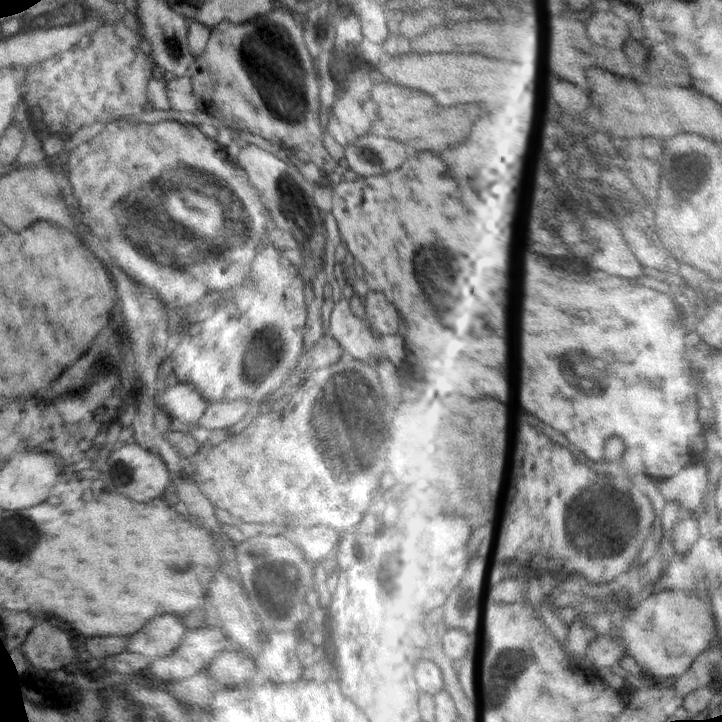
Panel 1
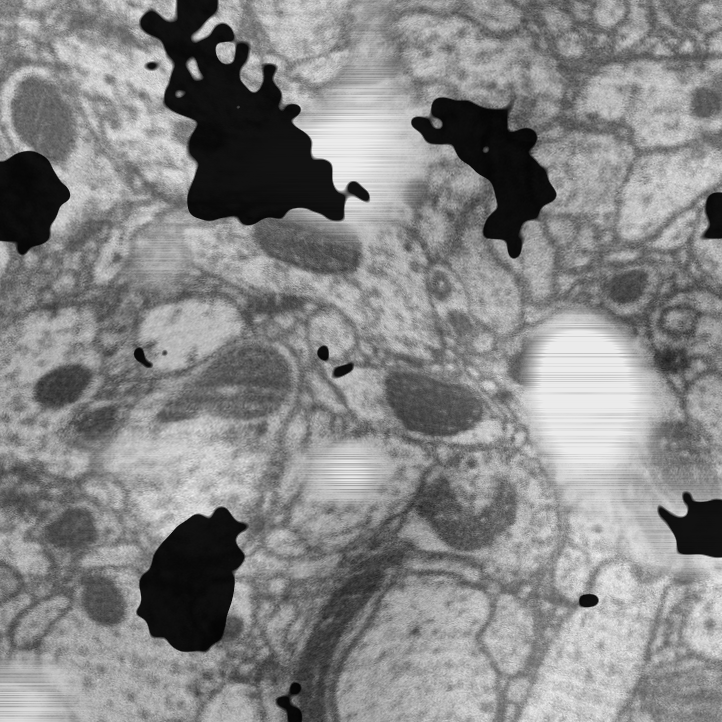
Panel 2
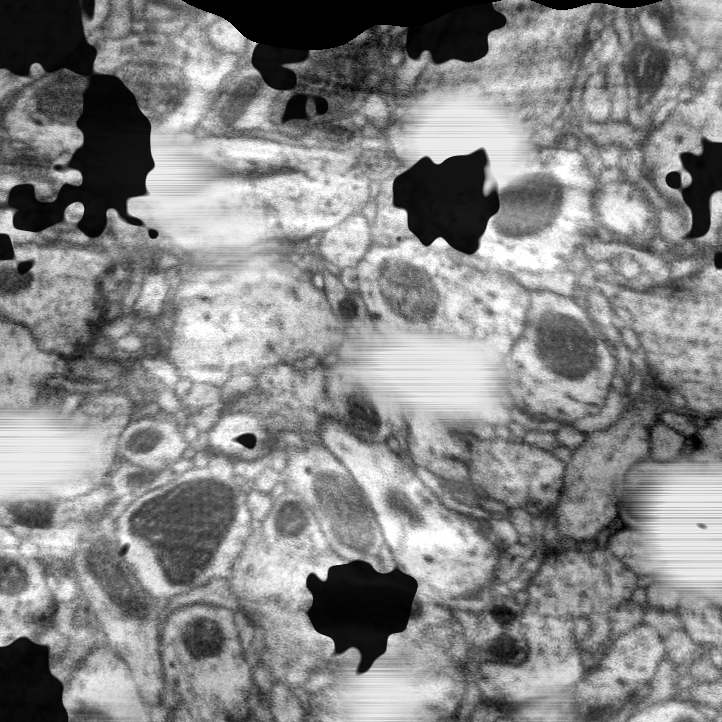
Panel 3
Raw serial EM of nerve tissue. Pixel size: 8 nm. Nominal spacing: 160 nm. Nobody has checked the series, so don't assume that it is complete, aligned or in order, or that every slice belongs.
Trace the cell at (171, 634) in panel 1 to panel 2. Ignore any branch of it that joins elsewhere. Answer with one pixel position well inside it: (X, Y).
(34, 622)

